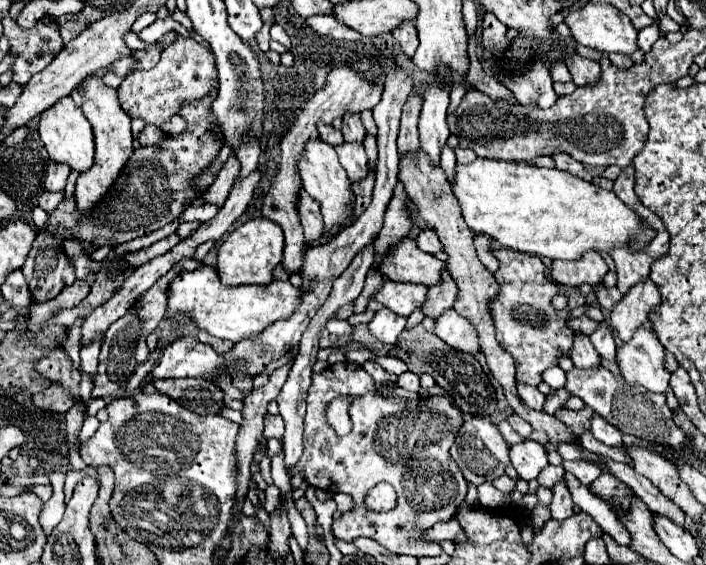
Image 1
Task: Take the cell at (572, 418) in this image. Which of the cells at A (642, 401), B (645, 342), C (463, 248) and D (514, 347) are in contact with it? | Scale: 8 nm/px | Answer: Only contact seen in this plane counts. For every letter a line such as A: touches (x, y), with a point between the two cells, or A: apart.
A: touches (590, 407)
B: apart
C: touches (566, 427)
D: apart

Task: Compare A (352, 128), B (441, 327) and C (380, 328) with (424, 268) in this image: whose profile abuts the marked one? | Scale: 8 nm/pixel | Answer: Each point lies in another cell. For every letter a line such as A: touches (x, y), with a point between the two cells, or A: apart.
A: apart
B: apart
C: apart

